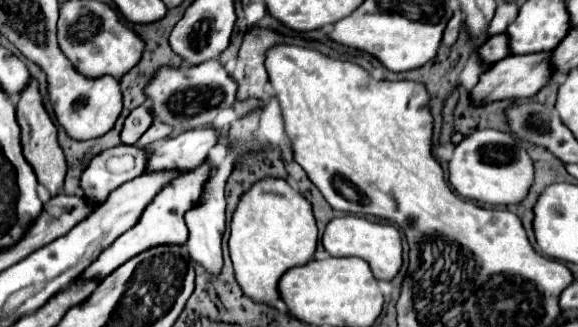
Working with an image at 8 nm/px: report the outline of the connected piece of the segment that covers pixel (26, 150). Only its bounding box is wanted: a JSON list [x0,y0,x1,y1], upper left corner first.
[17,78,67,196]

